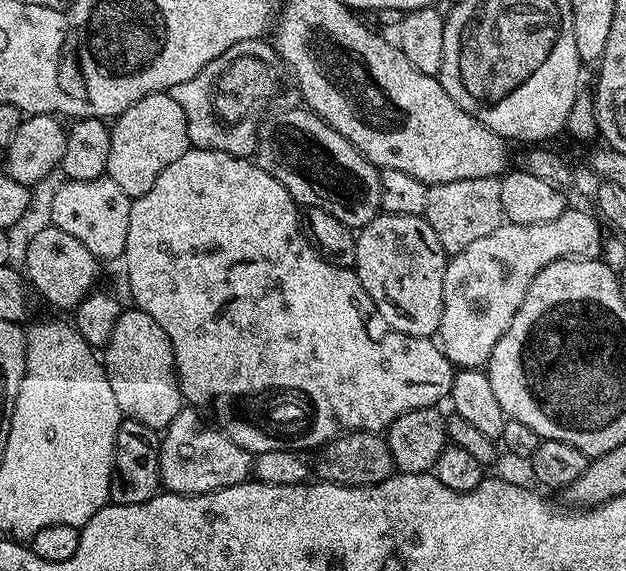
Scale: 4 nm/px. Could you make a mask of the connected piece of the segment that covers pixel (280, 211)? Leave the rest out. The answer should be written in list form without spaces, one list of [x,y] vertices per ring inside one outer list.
[[[191,147],[184,154],[180,154],[180,158],[176,158],[176,162],[172,162],[172,166],[164,169],[164,174],[160,174],[160,178],[156,178],[152,190],[148,190],[148,194],[133,197],[130,206],[130,217],[128,218],[128,242],[126,243],[126,251],[124,253],[124,261],[126,260],[126,280],[130,283],[130,296],[133,307],[139,308],[144,314],[148,314],[155,320],[160,322],[160,330],[164,330],[164,334],[168,334],[168,342],[172,342],[172,354],[174,355],[174,371],[178,373],[178,385],[182,388],[182,399],[190,406],[209,405],[218,395],[227,396],[228,394],[252,394],[256,396],[265,396],[267,394],[275,394],[274,392],[286,392],[286,396],[294,404],[299,404],[302,408],[294,408],[290,412],[290,420],[282,420],[272,425],[270,428],[262,428],[259,424],[249,425],[248,422],[232,422],[232,426],[224,428],[227,436],[232,438],[232,442],[236,442],[236,446],[240,446],[244,450],[252,453],[267,452],[268,450],[292,450],[293,452],[302,452],[306,448],[317,449],[326,443],[327,440],[333,440],[334,437],[342,435],[344,432],[376,432],[381,433],[390,427],[390,424],[396,418],[400,418],[400,414],[404,414],[413,408],[433,408],[441,405],[441,400],[445,401],[450,394],[450,387],[454,381],[455,367],[450,360],[444,355],[441,347],[433,339],[424,336],[405,336],[402,332],[399,336],[386,336],[386,340],[378,340],[378,344],[374,344],[374,332],[366,332],[366,324],[370,324],[370,304],[372,298],[368,298],[368,290],[364,290],[364,286],[360,282],[357,272],[353,267],[337,268],[335,264],[324,262],[324,258],[320,258],[316,254],[316,250],[310,246],[309,240],[306,239],[305,232],[302,231],[302,222],[300,219],[299,205],[294,203],[292,194],[288,194],[288,190],[280,182],[276,182],[276,178],[272,178],[272,174],[268,174],[253,159],[243,158],[241,156],[233,156],[232,154],[224,154],[216,150],[204,150],[203,148]]]

